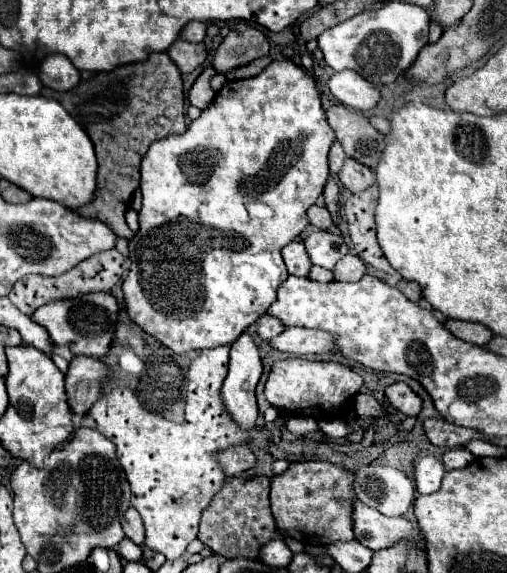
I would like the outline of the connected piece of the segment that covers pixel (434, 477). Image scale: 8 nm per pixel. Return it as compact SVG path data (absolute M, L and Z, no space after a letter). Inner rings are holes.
M423 457L415 463L415 485L419 493L435 493L445 475L445 465L435 457Z

